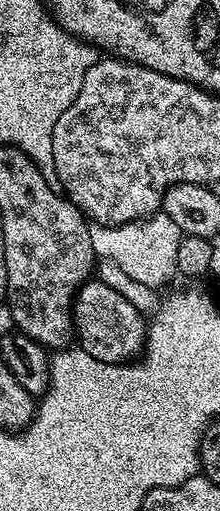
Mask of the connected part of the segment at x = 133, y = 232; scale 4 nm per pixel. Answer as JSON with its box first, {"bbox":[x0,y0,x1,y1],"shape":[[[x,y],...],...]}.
{"bbox":[92,211,182,289],"shape":[[[163,211],[140,223],[97,227],[92,230],[93,251],[101,261],[110,261],[131,275],[135,283],[157,289],[168,283],[177,273],[177,256],[182,231]]]}

